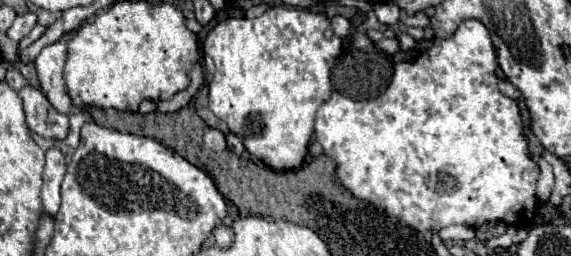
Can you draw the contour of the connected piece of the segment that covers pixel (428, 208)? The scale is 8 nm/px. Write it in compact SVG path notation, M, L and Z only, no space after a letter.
M465 20L457 30L455 36L443 40L435 38L433 46L419 55L413 62L399 62L395 66L393 56L381 52L375 42L367 34L355 34L345 50L345 54L337 60L333 68L333 84L335 92L323 106L317 110L317 120L315 120L315 140L323 146L325 156L333 158L339 168L337 176L343 182L343 186L355 196L361 198L369 204L381 206L387 214L399 218L407 226L415 230L431 230L439 232L445 226L451 224L467 224L467 226L481 226L483 222L505 222L513 226L525 224L535 216L537 210L537 180L539 180L539 166L529 158L527 150L527 138L523 136L521 128L521 116L519 116L519 106L515 100L503 96L497 88L497 60L495 60L495 48L491 44L487 28L479 20Z

